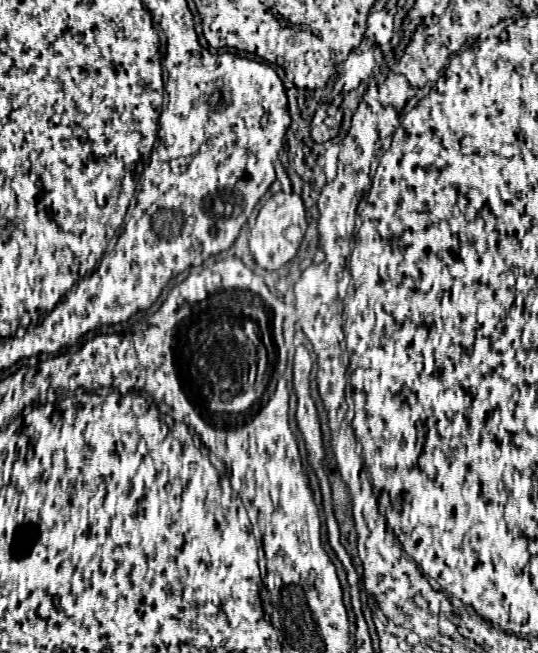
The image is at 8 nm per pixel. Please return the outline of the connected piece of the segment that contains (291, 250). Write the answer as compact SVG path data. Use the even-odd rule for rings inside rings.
M285 192L273 194L267 200L267 204L259 210L257 222L251 230L249 248L251 248L255 262L265 270L281 268L285 262L289 262L297 254L299 244L305 234L305 228L307 228L307 220L305 220L305 208L303 208L301 196L285 194Z

